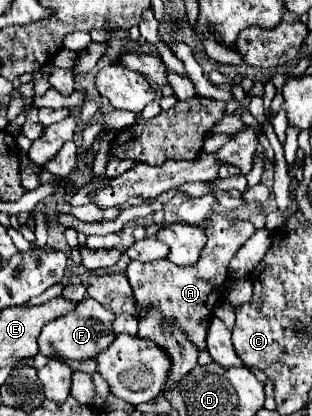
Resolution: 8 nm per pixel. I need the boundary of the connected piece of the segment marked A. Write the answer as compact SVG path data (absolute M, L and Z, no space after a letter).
M211 214L205 220L205 232L207 232L207 246L203 248L199 262L193 266L177 266L169 260L159 260L151 264L131 260L127 266L127 278L133 286L139 310L145 310L149 306L159 308L165 314L165 324L181 328L199 350L205 348L207 326L213 308L217 304L217 298L219 300L223 298L229 276L229 260L235 256L239 246L251 238L255 226L245 220L227 218L223 214Z

